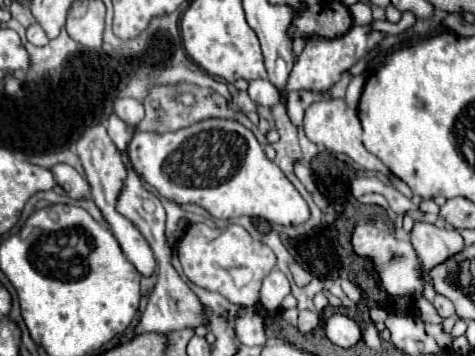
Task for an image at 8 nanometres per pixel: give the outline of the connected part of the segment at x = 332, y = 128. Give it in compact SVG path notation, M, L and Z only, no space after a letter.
M322 99L322 101L312 103L306 109L306 115L304 115L304 133L312 143L324 145L332 153L344 153L368 171L378 171L384 177L392 175L390 169L376 155L372 155L364 149L364 145L362 145L362 125L360 125L358 113L354 109L350 109L344 99Z

